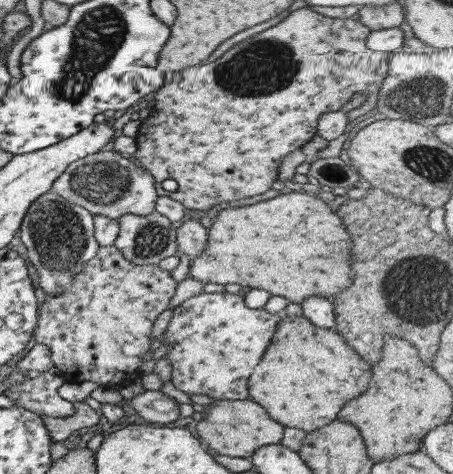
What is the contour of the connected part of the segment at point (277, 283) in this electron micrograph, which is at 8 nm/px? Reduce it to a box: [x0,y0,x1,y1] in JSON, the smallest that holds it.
[186,191,353,304]

